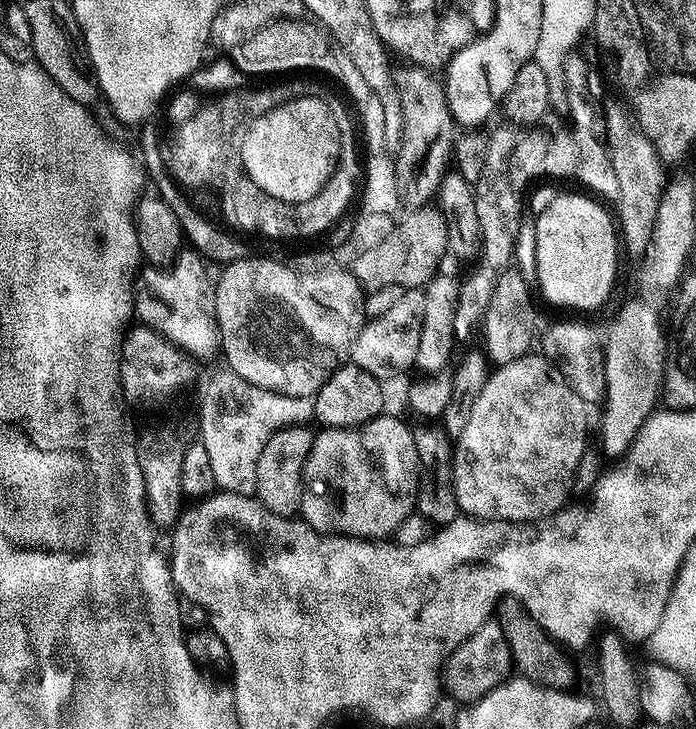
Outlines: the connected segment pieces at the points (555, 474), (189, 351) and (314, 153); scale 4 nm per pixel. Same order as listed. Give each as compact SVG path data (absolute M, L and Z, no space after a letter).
M529 354L518 358L514 362L506 362L499 365L489 375L486 386L482 386L482 394L474 401L474 406L470 410L470 418L466 422L466 430L462 430L460 436L455 437L452 450L452 485L456 501L460 507L461 513L465 516L471 516L473 520L505 520L511 524L527 524L537 520L544 519L545 516L552 516L560 511L569 503L568 494L573 491L572 480L575 478L575 471L578 468L579 459L586 449L588 440L588 412L585 402L570 390L566 378L560 373L556 365L543 355Z
M181 251L176 263L167 270L148 270L144 277L141 275L134 292L135 319L143 327L153 328L157 334L165 336L181 352L196 360L212 360L221 355L216 321L216 285L213 277L208 277L207 267L209 265L199 252Z
M319 95L288 99L284 104L253 119L247 125L241 146L245 174L274 198L297 204L314 198L340 158L340 136L337 113L328 109Z

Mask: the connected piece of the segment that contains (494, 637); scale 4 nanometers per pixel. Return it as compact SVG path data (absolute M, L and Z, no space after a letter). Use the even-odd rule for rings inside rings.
M489 618L450 654L442 669L442 684L461 705L472 705L513 675L512 651L499 619Z

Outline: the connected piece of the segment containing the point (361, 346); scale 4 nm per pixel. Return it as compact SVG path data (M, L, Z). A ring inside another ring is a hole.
M405 288L402 298L386 310L386 314L371 317L361 328L355 344L352 346L351 363L366 370L377 380L389 382L400 376L416 363L418 338L422 338L422 310L424 294L420 288Z

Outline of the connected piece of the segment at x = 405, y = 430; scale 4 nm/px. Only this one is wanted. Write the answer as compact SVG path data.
M381 414L375 416L370 422L361 424L358 428L324 428L315 433L312 441L312 449L306 458L304 467L304 493L300 503L299 515L305 524L309 524L316 532L323 532L330 536L355 536L357 540L383 541L391 537L402 526L402 518L406 518L411 512L416 511L416 492L420 489L420 459L418 458L418 446L414 446L412 428L404 425L396 416Z

